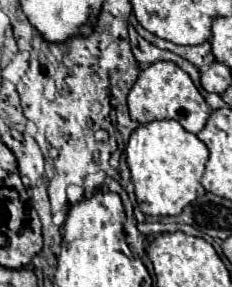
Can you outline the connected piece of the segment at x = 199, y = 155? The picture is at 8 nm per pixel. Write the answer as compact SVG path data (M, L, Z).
M158 120L138 126L126 146L126 164L132 174L138 208L148 216L176 216L198 196L208 162L208 148L176 120Z

